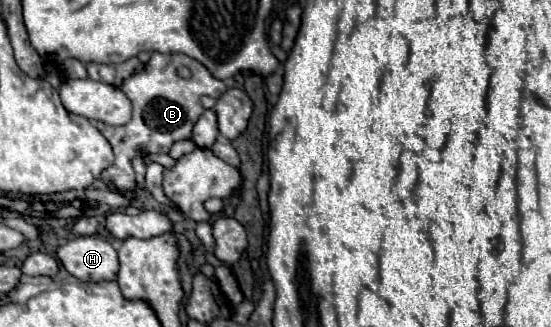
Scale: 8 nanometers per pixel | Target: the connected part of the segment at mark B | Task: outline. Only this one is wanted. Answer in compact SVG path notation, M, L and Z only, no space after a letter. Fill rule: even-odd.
M153 52L151 60L145 64L141 72L127 78L121 86L121 90L127 94L127 98L133 104L133 118L125 126L107 126L97 124L99 132L111 142L115 152L115 162L101 172L101 178L109 184L113 184L119 192L133 192L137 188L135 172L131 166L131 158L135 150L143 144L145 150L153 152L169 152L171 146L179 140L189 140L193 132L193 124L203 114L203 106L199 102L201 96L221 96L227 86L221 80L215 80L211 72L197 60L185 56L185 54L161 54ZM187 66L191 70L191 78L185 80L177 76L177 68Z

